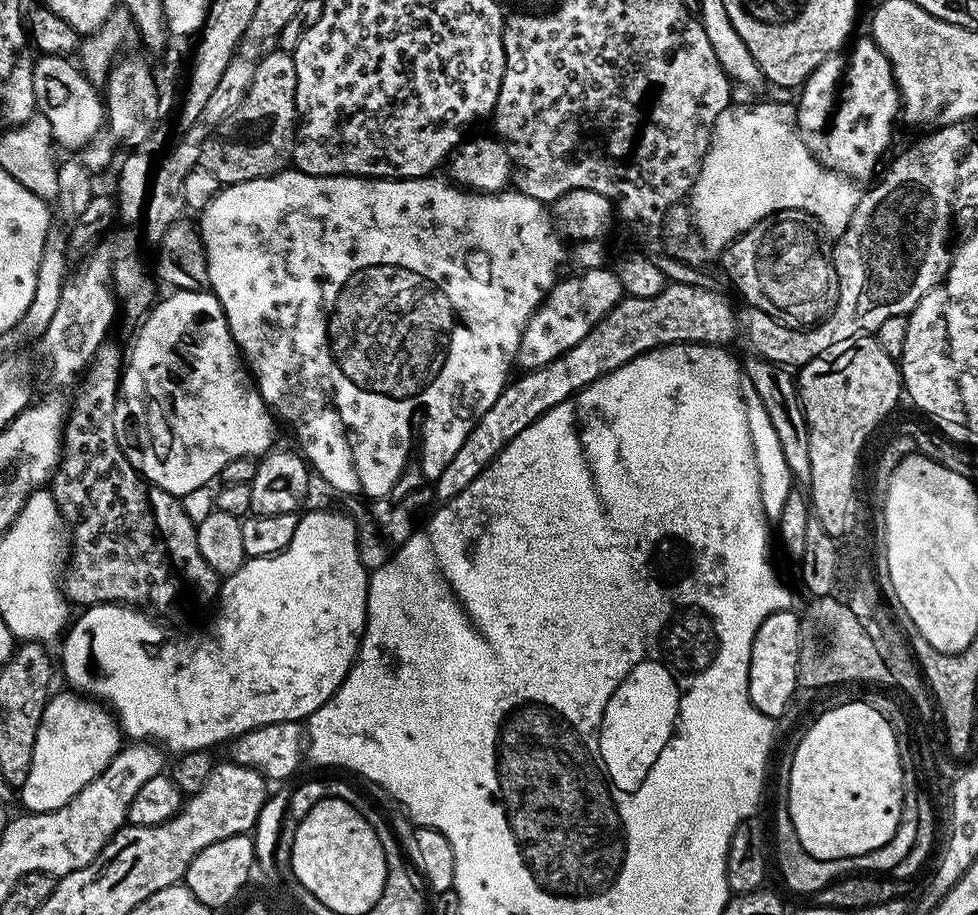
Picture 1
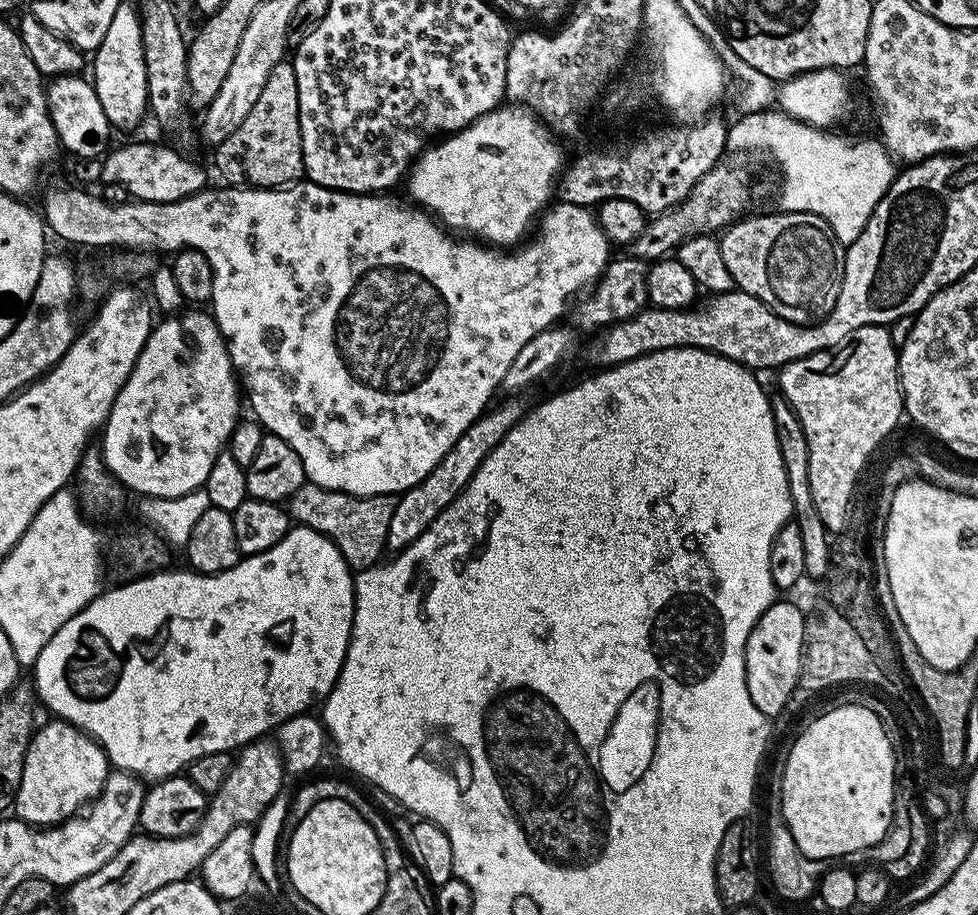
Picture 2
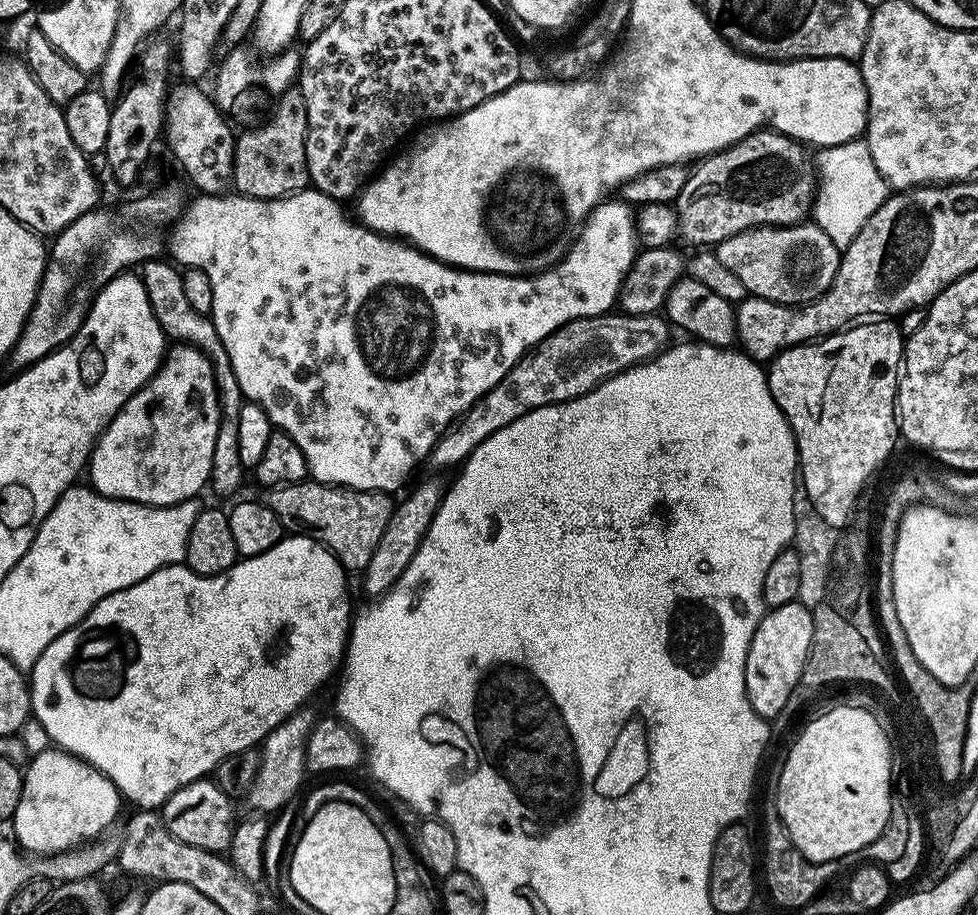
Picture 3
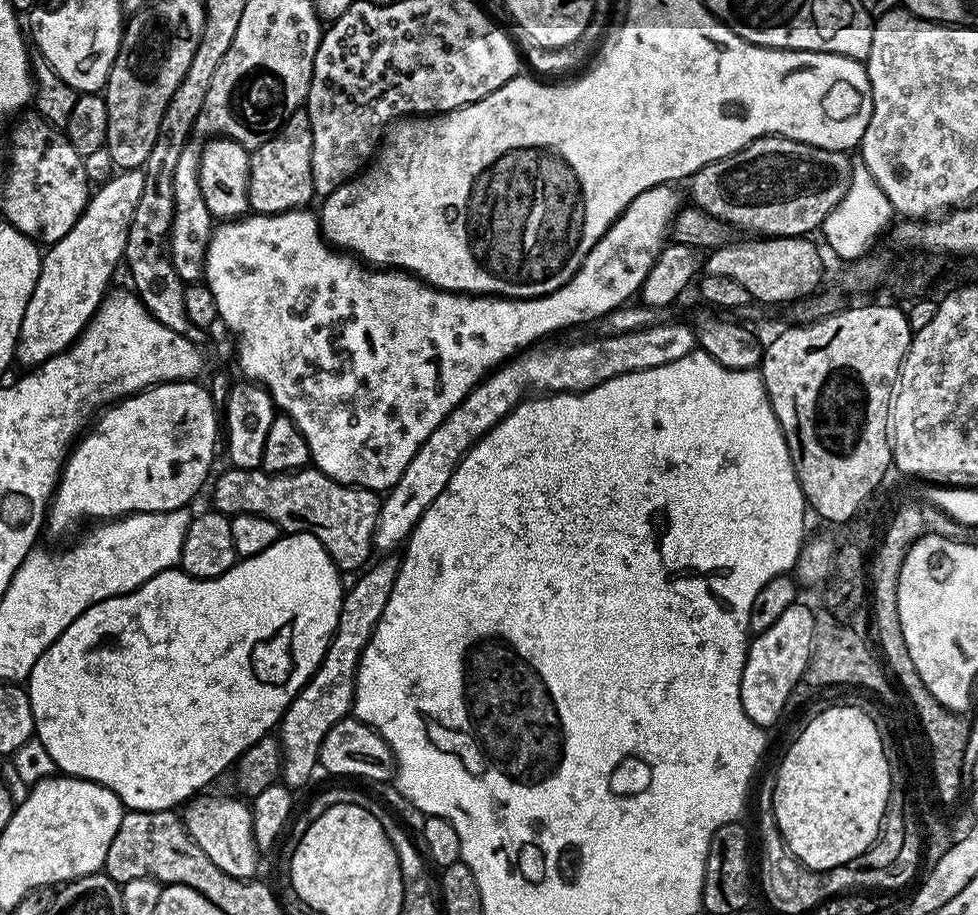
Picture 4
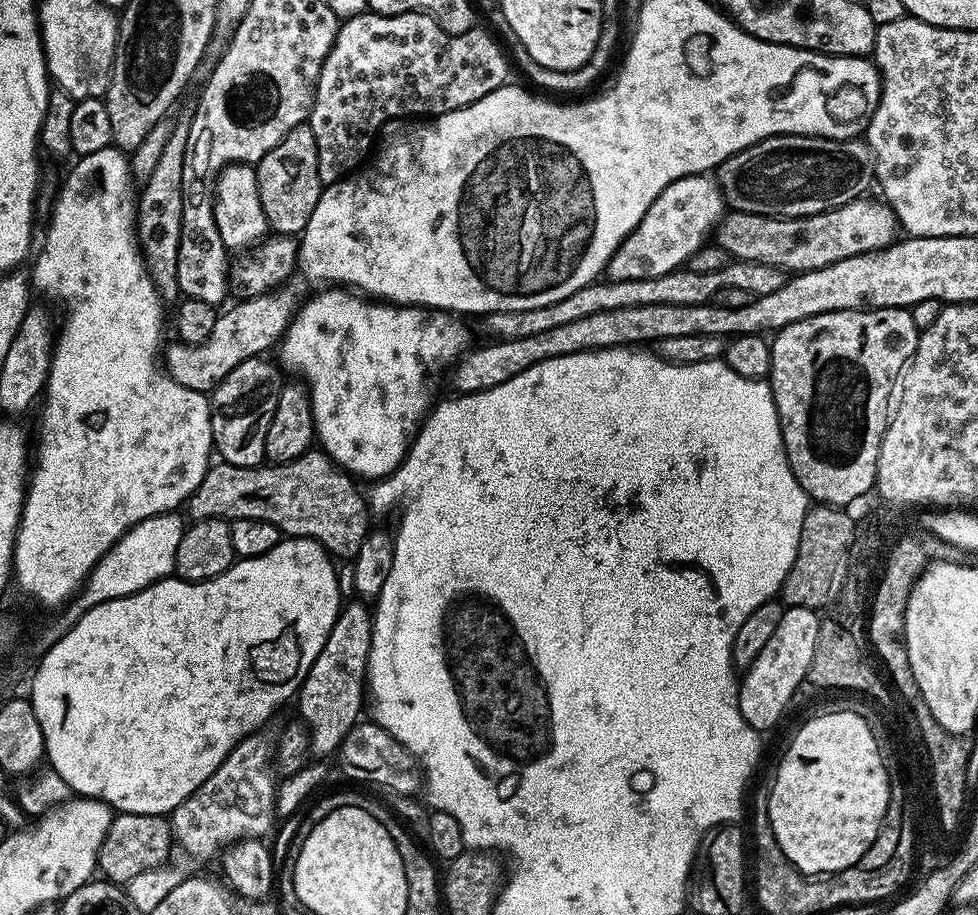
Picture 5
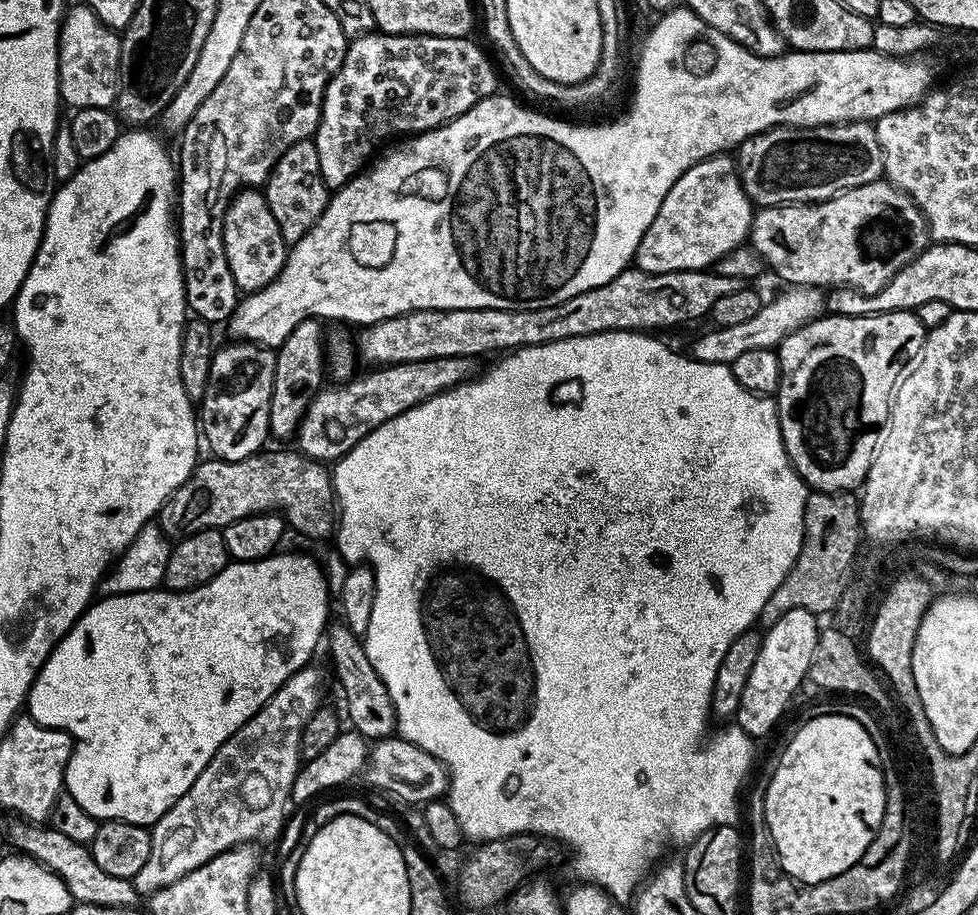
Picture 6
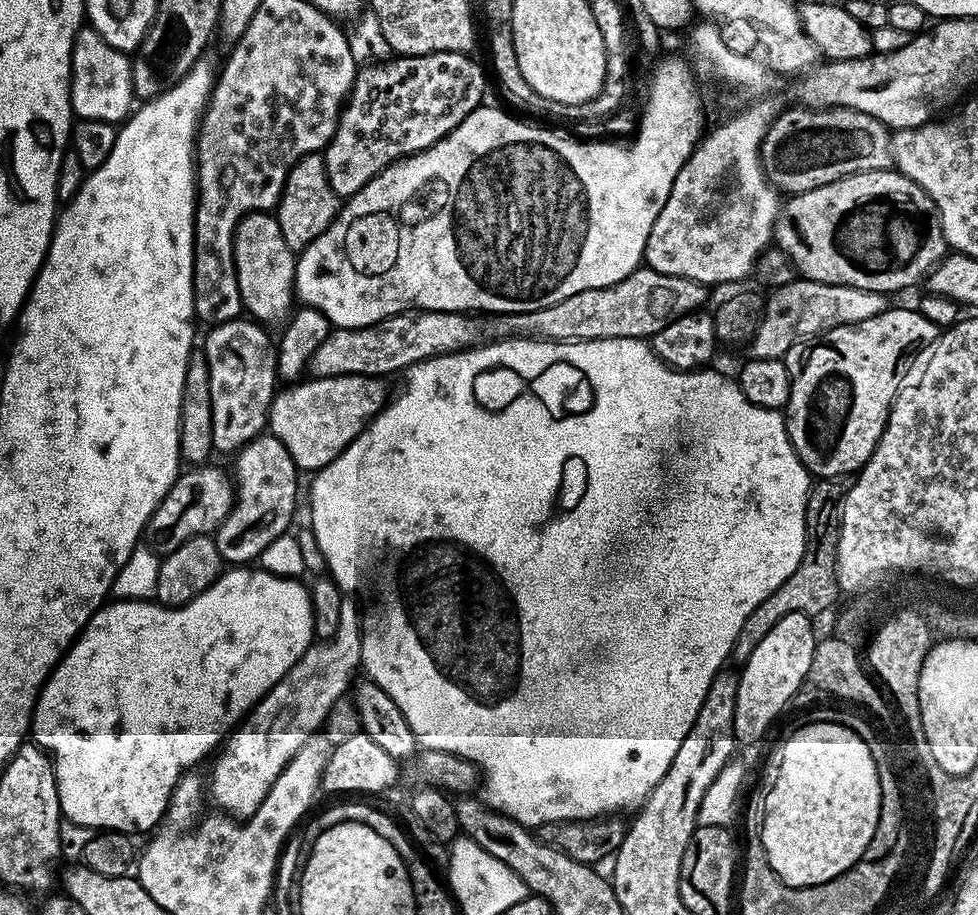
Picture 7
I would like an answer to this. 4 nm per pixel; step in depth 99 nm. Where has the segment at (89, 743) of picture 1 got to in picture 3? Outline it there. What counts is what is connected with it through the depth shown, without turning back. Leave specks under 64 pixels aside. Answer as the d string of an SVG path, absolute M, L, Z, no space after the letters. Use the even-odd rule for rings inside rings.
M51 746L44 752L31 757L23 773L22 798L18 798L18 810L14 810L10 827L12 827L11 835L15 843L25 853L33 852L31 854L33 857L55 856L57 853L69 852L103 837L107 833L104 831L115 822L116 815L120 812L122 797L114 786L114 782L94 766L60 748Z

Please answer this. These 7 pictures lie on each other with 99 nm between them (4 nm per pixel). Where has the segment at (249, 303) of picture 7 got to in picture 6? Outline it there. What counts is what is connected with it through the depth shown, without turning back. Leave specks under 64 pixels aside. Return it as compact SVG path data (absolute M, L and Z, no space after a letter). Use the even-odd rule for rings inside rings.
M249 186L232 197L224 215L224 249L230 274L234 274L234 282L241 293L265 288L280 273L288 257L289 245L284 243L282 230L278 230L278 222L274 222L274 214L270 214L263 191Z

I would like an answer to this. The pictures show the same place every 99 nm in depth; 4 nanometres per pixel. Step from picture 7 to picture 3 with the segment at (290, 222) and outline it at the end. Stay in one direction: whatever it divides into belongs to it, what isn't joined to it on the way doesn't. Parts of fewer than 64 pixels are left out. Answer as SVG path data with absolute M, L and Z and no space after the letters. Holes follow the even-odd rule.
M293 86L279 93L267 119L235 137L236 149L232 159L232 184L235 191L239 195L253 196L259 200L273 200L279 196L289 196L291 192L303 192L310 184L306 166L308 119L306 102L299 87Z

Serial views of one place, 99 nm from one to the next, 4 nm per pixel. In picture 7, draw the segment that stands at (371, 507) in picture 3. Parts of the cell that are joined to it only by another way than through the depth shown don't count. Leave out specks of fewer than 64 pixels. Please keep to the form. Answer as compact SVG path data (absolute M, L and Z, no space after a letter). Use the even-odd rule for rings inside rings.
M192 466L181 471L154 510L154 514L148 519L142 540L153 552L167 554L178 550L178 546L182 546L182 542L186 542L191 536L215 533L220 523L230 514L232 503L236 501L233 477L229 473L227 476L220 468L208 467Z

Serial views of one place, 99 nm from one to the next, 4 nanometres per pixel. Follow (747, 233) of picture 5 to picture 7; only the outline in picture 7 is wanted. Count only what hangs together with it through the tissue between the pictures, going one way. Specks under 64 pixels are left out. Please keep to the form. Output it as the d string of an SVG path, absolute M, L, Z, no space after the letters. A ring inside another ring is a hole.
M895 170L859 172L853 176L842 178L838 182L830 182L826 186L818 186L809 192L797 192L789 195L783 201L780 213L776 215L774 244L775 247L781 248L787 254L790 262L796 267L797 273L803 279L822 282L823 284L845 284L846 286L854 286L862 290L882 292L885 294L900 292L903 288L908 288L911 284L918 283L919 280L921 283L927 277L928 273L944 259L946 253L949 251L946 238L942 234L942 226L940 225L940 219L936 213L934 202L928 197L926 190L922 190L922 186L918 186L913 180L906 178L902 173Z

